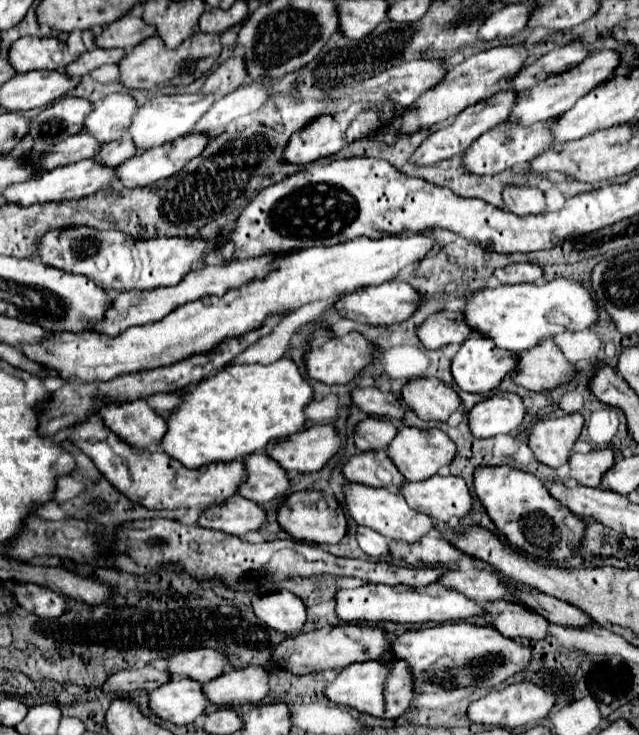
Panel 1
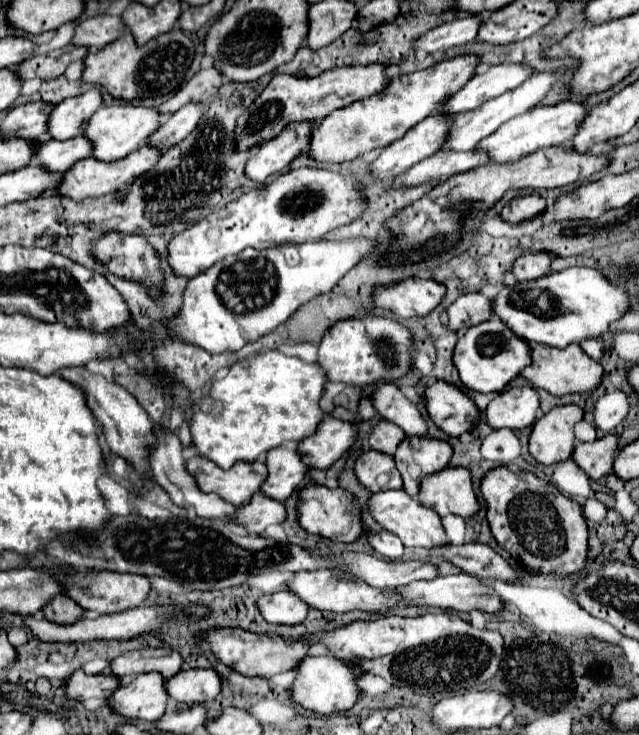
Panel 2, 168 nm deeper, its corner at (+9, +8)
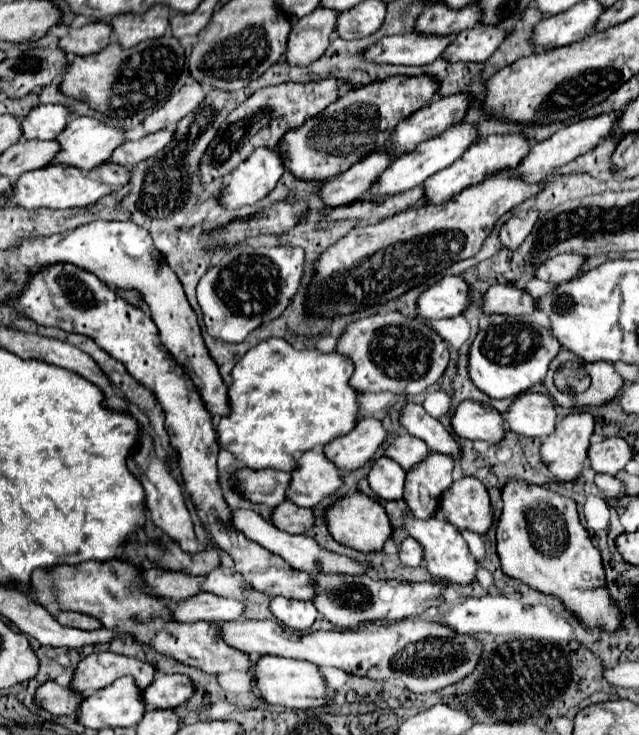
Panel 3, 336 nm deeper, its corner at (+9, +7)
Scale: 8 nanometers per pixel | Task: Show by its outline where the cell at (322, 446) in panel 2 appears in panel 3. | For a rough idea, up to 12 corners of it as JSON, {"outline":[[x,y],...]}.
{"outline":[[361,418],[323,452],[351,472],[373,458],[387,430]]}

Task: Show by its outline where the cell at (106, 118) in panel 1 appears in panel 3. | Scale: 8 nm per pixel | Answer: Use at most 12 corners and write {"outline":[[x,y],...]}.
{"outline":[[41,104],[23,118],[27,140],[55,140],[71,110]]}

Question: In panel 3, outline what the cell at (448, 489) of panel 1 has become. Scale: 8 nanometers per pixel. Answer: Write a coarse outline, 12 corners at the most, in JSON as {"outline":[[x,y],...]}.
{"outline":[[475,476],[455,480],[439,510],[455,528],[485,534],[489,494]]}

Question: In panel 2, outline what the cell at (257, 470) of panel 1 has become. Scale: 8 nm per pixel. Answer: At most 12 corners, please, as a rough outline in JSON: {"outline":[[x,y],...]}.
{"outline":[[297,443],[269,451],[263,493],[287,501],[305,485],[309,465]]}

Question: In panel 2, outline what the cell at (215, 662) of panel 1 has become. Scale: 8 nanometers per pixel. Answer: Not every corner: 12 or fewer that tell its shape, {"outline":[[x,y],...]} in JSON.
{"outline":[[141,649],[115,657],[109,673],[131,677],[157,671],[179,673],[175,649]]}

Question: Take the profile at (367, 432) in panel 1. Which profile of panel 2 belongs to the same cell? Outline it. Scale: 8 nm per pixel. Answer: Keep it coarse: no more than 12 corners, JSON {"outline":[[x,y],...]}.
{"outline":[[381,421],[369,437],[371,449],[395,455],[407,435],[397,425]]}

